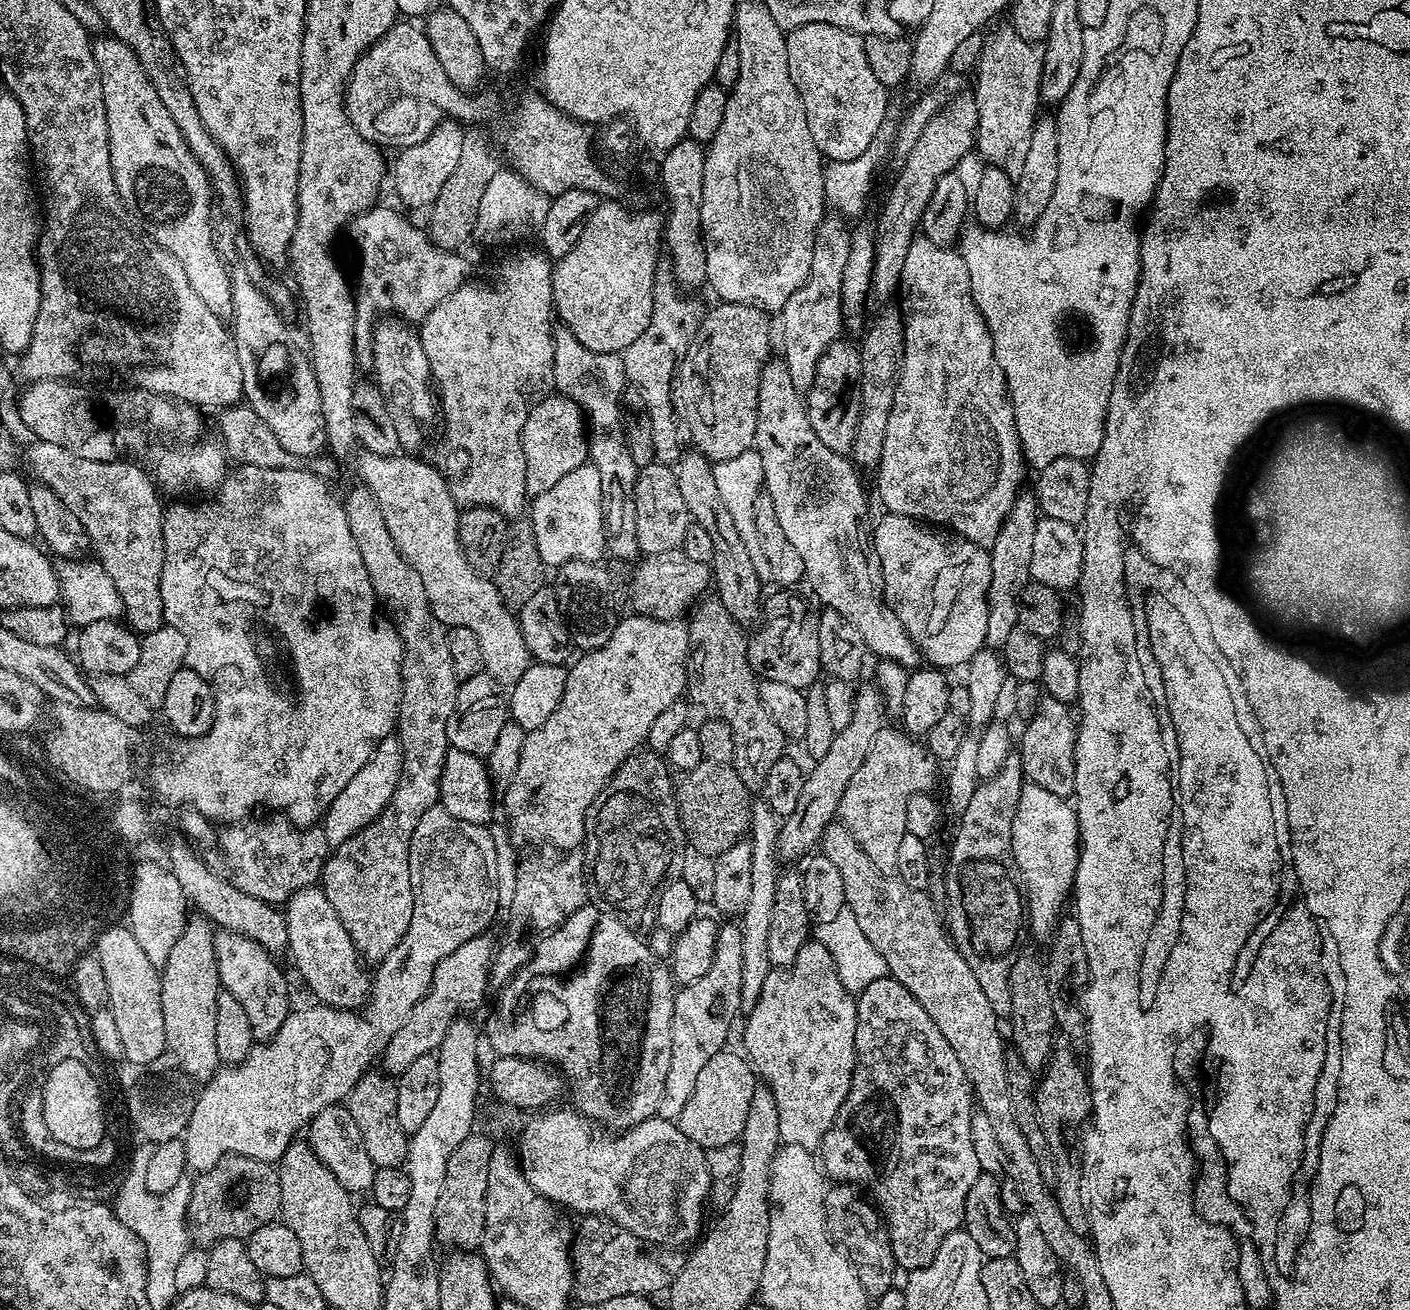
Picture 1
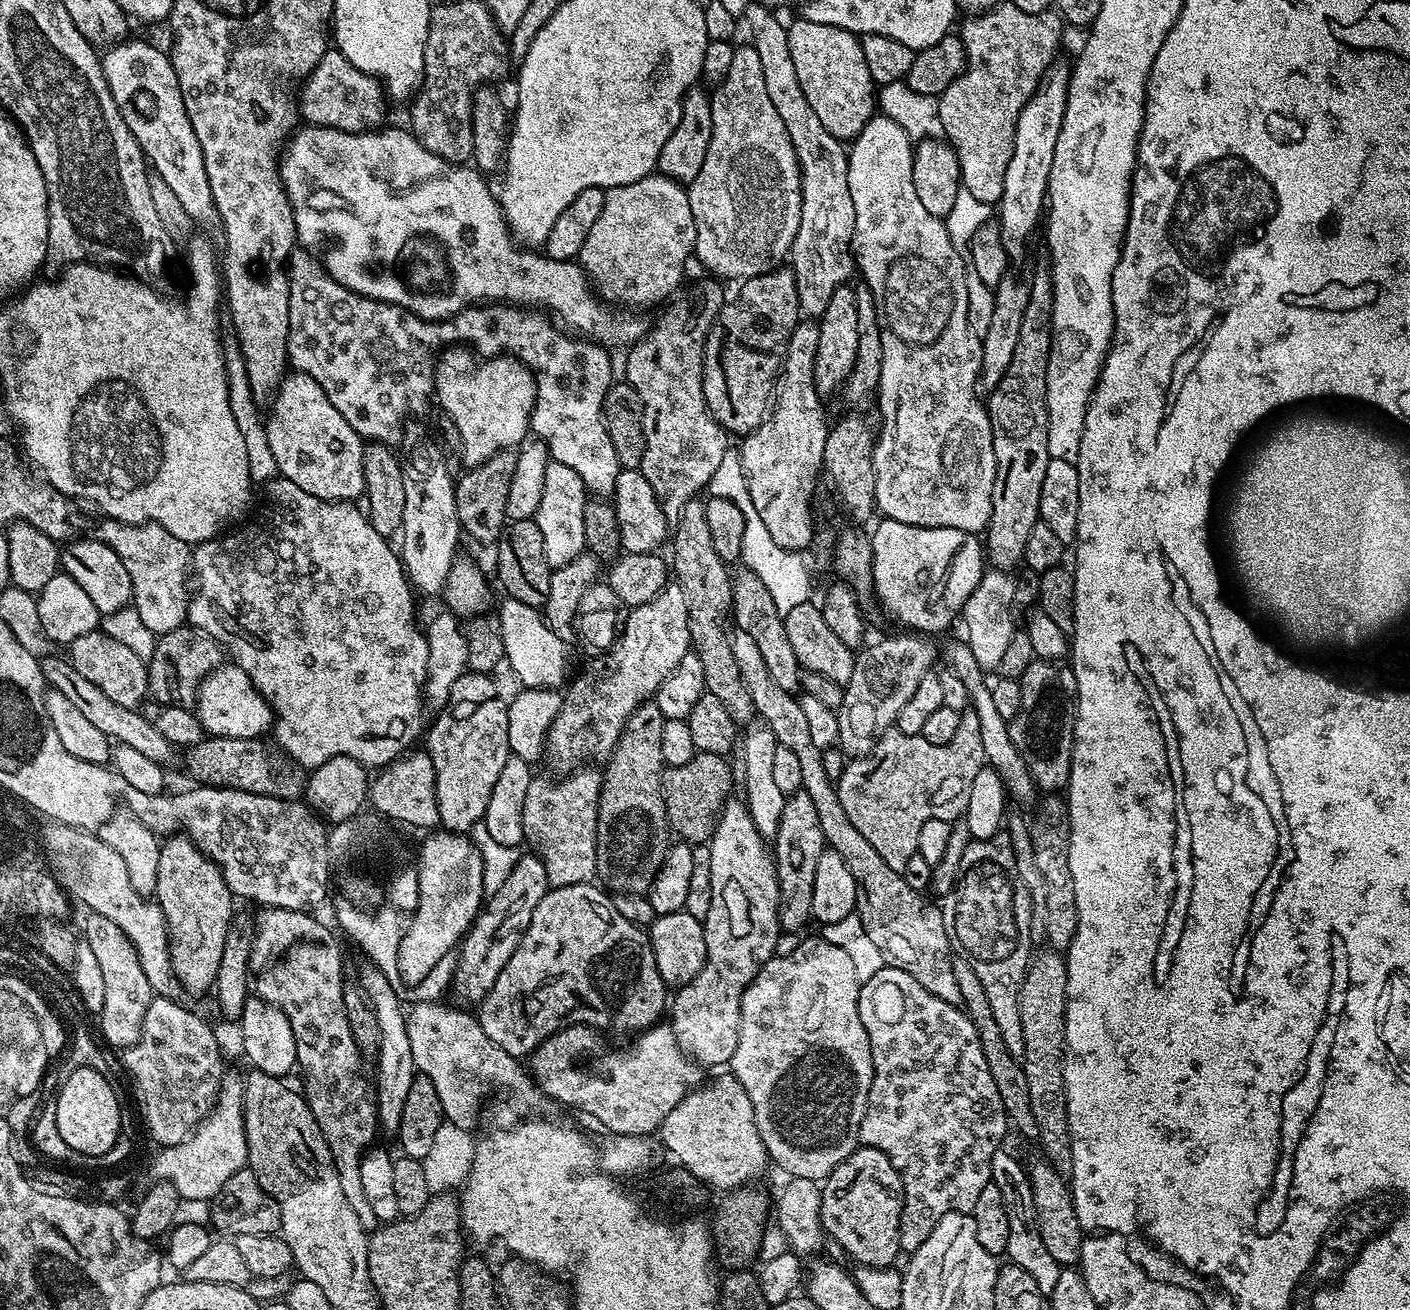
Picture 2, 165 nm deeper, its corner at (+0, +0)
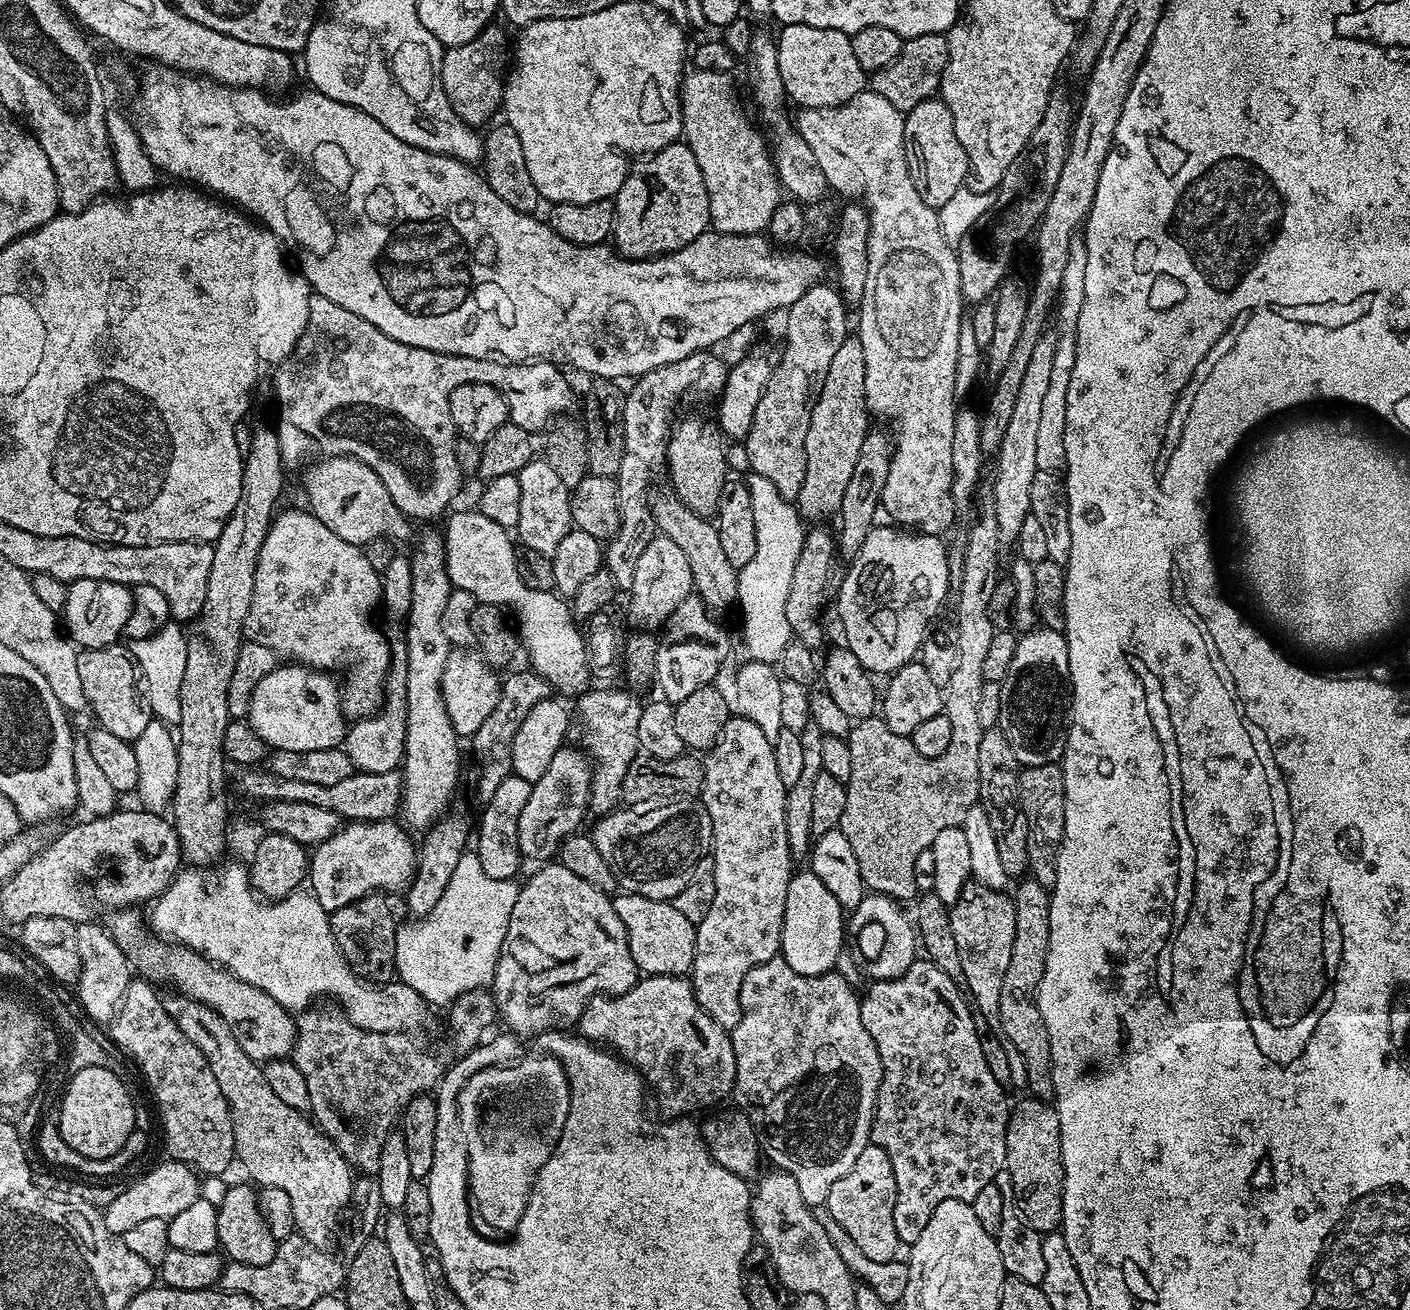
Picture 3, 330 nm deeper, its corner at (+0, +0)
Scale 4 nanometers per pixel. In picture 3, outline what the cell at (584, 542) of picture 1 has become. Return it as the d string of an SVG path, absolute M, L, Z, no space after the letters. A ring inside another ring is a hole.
M544 458L532 459L515 475L518 478L518 486L522 489L518 522L514 529L515 535L518 540L520 535L519 543L524 548L538 550L538 554L543 556L551 556L554 550L558 550L558 542L562 542L562 538L566 538L566 534L574 527L570 492Z

